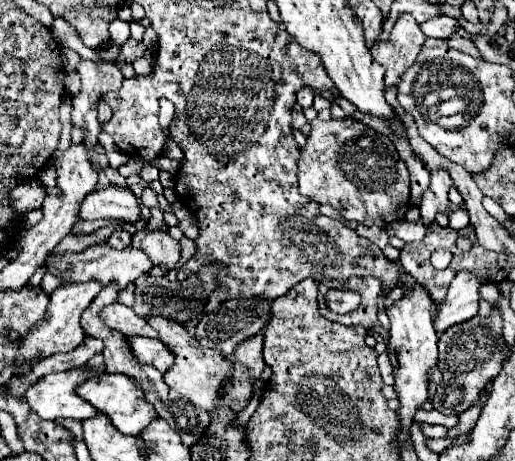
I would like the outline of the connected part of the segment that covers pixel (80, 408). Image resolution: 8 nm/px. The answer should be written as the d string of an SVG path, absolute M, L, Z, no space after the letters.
M77 366L65 372L55 372L55 374L47 374L43 378L39 378L37 384L33 384L27 392L25 398L29 400L29 406L35 414L39 414L43 420L57 420L57 418L75 418L75 420L87 420L87 416L97 416L101 414L97 408L91 408L87 404L87 400L83 400L75 388L79 384L83 384L89 378L97 378L99 374L89 368L89 366Z

